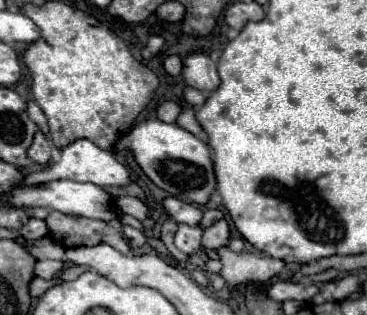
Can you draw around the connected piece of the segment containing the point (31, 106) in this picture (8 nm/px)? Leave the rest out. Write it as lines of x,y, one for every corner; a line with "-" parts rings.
30,100
28,106
26,106
26,112
28,112
28,116
38,124
38,128
40,128
44,134
48,134
48,122
46,122
46,116
44,116
44,112
40,110
40,106

